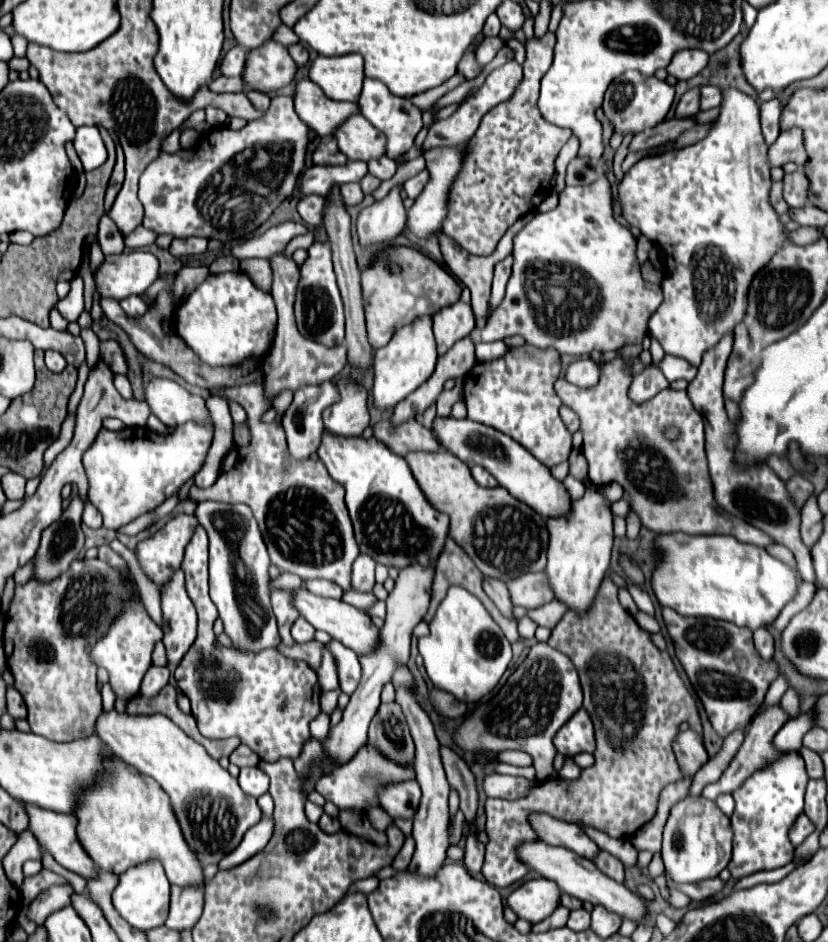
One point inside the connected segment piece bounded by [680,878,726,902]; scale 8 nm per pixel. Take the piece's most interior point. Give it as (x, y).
(698, 892)

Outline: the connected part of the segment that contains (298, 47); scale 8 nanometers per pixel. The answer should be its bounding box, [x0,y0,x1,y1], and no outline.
[288,44,308,66]

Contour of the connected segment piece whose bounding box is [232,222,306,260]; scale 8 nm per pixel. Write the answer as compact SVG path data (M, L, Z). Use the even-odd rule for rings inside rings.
M284 222L284 224L270 228L268 232L260 234L260 236L250 236L250 238L242 240L240 244L236 244L232 248L232 254L238 260L250 258L250 256L270 258L272 254L282 250L294 236L304 234L304 232L306 232L306 228L292 228L292 222Z

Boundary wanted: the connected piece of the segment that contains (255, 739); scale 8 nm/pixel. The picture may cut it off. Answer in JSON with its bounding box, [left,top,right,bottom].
[174,524,322,762]

